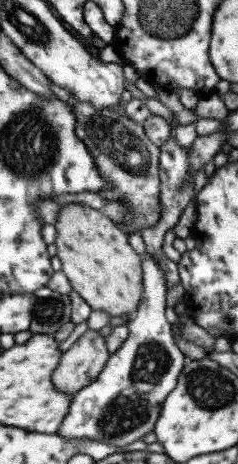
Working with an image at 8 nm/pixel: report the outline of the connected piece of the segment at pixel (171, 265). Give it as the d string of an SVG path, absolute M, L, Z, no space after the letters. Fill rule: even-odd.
M173 133L170 138L160 147L160 161L159 161L159 203L162 205L162 216L159 223L151 229L141 230L140 235L146 244L146 250L153 256L153 260L159 262L159 266L163 268L165 272L165 284L167 284L167 290L169 288L175 288L175 284L179 284L180 276L178 273L178 267L174 261L171 261L163 253L163 236L169 229L173 229L178 223L179 218L185 211L185 208L191 198L193 198L193 181L191 181L191 175L189 175L189 161L190 161L190 148L183 148L177 144Z

